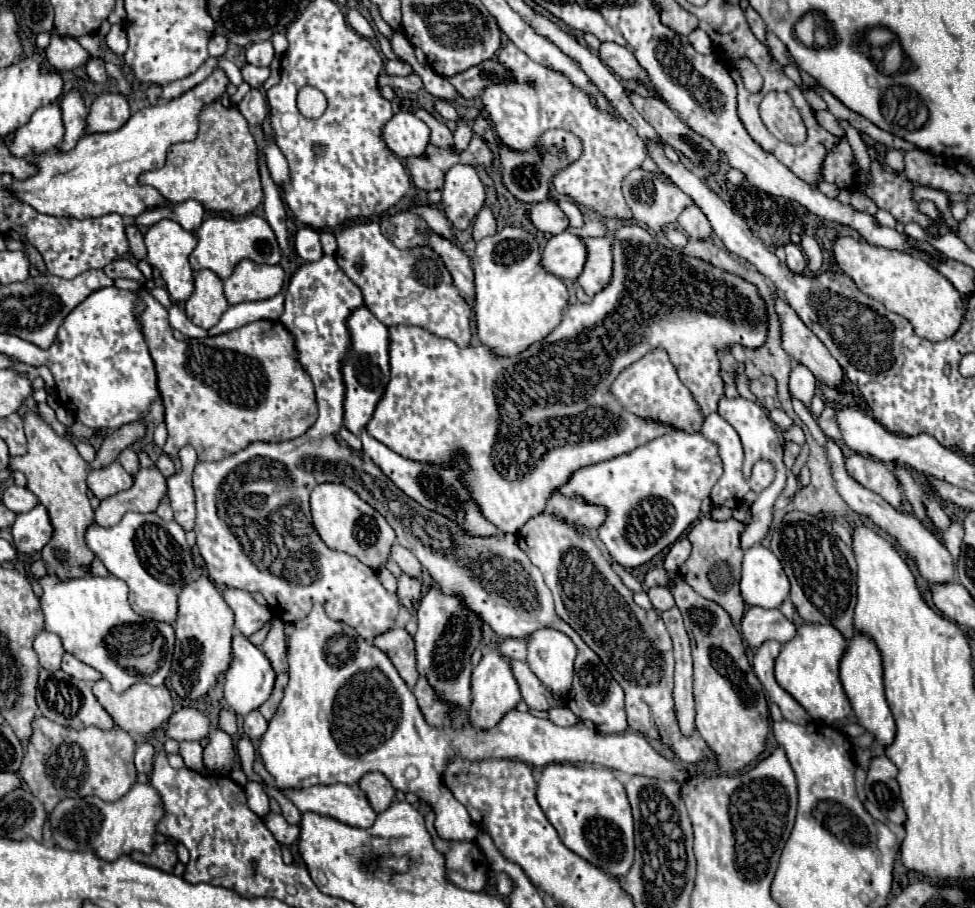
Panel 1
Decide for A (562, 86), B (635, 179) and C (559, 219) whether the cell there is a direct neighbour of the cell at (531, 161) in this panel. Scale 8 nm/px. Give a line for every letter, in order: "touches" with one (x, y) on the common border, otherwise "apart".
A: touches (538, 146)
B: apart
C: touches (539, 202)

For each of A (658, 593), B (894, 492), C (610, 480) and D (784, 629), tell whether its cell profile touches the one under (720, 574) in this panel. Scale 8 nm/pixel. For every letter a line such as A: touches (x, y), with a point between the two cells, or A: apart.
A: apart
B: apart
C: touches (691, 525)
D: touches (742, 618)

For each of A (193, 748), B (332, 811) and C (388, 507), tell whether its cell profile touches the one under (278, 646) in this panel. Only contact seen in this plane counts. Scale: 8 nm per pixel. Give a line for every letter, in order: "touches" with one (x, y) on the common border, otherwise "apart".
A: apart
B: apart
C: touches (280, 618)

